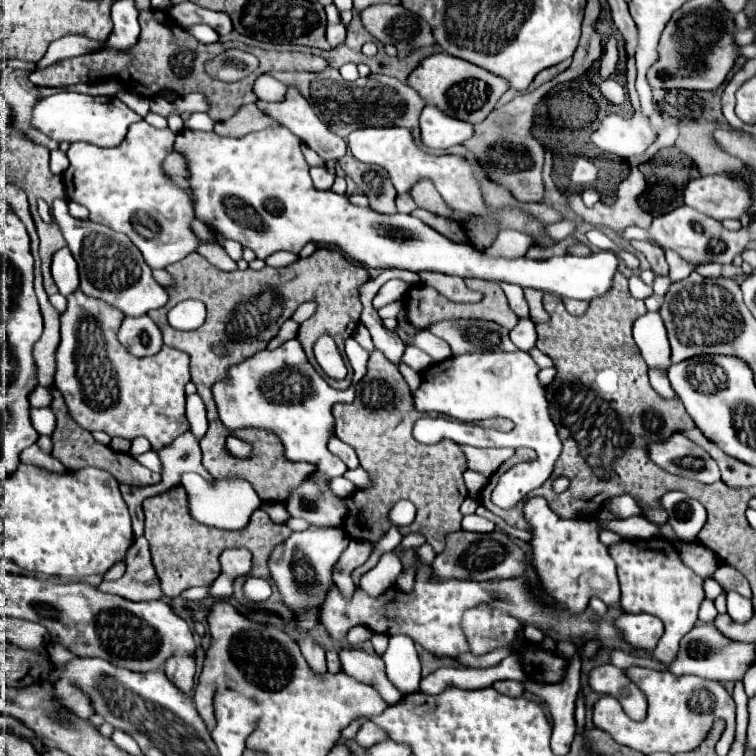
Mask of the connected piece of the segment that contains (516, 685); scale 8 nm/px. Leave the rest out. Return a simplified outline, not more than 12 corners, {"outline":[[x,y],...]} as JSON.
{"outline":[[515,680],[495,682],[493,688],[505,696],[523,694],[521,682]]}

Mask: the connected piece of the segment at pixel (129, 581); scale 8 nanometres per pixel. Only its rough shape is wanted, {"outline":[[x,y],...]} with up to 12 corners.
{"outline":[[145,536],[127,552],[125,574],[115,582],[101,578],[97,590],[133,602],[163,598],[153,584]]}

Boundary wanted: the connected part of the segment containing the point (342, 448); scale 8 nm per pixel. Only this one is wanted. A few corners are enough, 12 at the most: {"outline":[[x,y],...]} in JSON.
{"outline":[[339,438],[329,440],[329,450],[347,464],[357,468],[355,450]]}

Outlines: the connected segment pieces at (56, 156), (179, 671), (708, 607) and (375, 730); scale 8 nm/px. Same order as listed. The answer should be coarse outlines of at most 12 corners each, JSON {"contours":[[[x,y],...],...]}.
{"contours":[[[51,152],[51,172],[63,174],[69,168],[65,152]],[[169,658],[165,674],[183,694],[195,684],[195,660]],[[701,602],[699,620],[713,622],[717,616],[715,602]],[[365,722],[355,740],[359,746],[369,748],[387,740],[379,726]]]}

